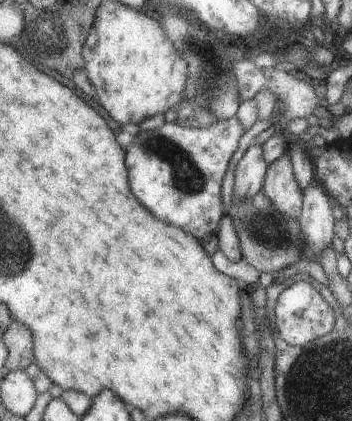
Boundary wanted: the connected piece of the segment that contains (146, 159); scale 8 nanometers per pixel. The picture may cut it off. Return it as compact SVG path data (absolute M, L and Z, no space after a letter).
M237 117L217 120L208 127L186 127L176 122L164 122L158 129L144 130L133 136L133 142L124 149L124 163L128 169L128 185L132 195L146 207L156 219L176 225L182 231L201 241L206 235L216 235L222 217L220 184L230 156L238 139L244 133Z

